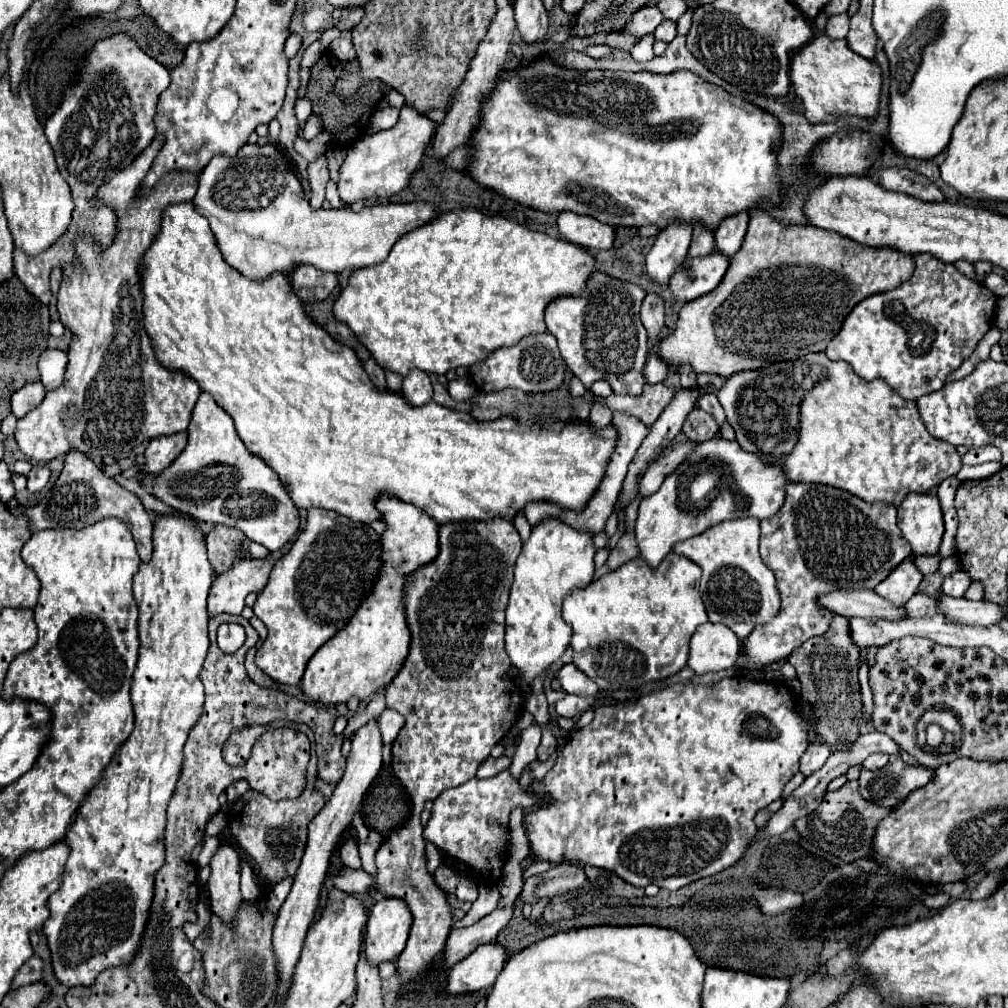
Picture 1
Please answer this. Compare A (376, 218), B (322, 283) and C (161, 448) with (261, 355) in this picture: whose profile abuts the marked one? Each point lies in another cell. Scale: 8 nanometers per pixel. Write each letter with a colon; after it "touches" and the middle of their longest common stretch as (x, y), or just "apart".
A: touches (223, 255)
B: touches (294, 292)
C: apart

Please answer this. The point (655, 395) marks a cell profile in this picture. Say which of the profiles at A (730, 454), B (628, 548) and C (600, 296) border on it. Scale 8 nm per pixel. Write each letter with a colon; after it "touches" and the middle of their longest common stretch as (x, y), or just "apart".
A: apart
B: apart
C: touches (631, 395)

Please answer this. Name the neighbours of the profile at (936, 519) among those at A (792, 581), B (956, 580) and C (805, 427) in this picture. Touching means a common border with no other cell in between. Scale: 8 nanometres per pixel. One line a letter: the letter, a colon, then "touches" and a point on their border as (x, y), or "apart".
A: touches (901, 531)
B: apart
C: touches (911, 493)

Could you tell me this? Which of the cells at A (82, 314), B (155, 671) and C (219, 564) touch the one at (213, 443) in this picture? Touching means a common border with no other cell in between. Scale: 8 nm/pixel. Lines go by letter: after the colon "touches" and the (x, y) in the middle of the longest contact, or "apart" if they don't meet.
A: touches (192, 411)
B: touches (187, 516)
C: touches (233, 528)

